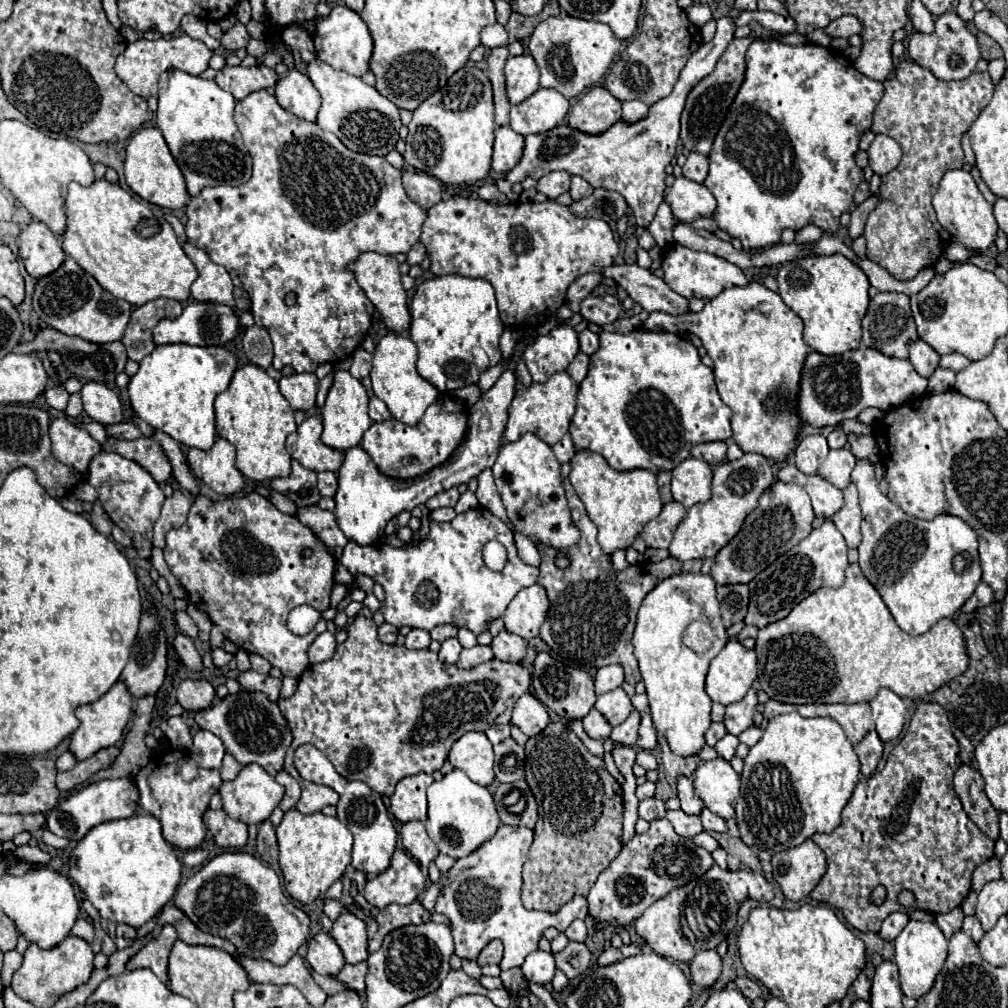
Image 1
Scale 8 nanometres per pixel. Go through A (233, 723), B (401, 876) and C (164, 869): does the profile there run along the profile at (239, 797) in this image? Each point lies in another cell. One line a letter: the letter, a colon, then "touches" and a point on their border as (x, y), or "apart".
A: touches (260, 766)
B: apart
C: apart

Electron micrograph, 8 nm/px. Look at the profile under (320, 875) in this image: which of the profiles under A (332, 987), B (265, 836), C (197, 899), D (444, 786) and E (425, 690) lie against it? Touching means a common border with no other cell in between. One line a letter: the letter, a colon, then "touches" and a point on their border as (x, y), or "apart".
A: apart
B: touches (277, 844)
C: touches (284, 889)
D: apart
E: touches (305, 813)

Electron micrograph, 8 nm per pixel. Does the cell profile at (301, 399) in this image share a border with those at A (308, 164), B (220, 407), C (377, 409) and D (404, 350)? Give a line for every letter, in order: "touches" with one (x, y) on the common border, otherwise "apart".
A: touches (302, 372)
B: touches (284, 397)
C: apart
D: apart

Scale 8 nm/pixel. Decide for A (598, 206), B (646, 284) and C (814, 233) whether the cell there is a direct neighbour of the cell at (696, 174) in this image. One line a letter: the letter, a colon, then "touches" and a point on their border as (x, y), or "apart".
A: apart
B: apart
C: apart

